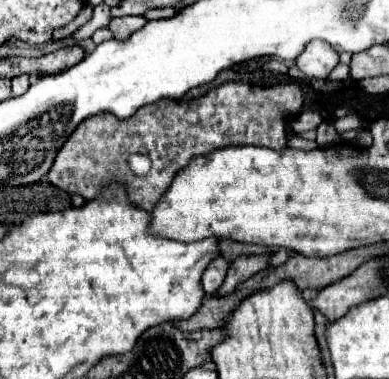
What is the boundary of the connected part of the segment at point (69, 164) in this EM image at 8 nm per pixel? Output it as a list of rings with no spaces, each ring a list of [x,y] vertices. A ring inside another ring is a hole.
[[[225,82],[219,88],[207,92],[205,96],[193,98],[189,102],[179,100],[161,100],[155,104],[147,104],[137,110],[131,118],[115,118],[113,114],[95,114],[95,118],[87,118],[75,128],[75,134],[67,138],[63,148],[59,150],[47,178],[53,186],[65,190],[67,194],[79,194],[85,200],[93,200],[101,194],[107,182],[123,182],[127,186],[129,198],[135,206],[143,210],[153,210],[165,190],[171,186],[175,174],[183,170],[195,156],[207,156],[213,150],[227,146],[265,146],[273,150],[287,148],[287,116],[299,112],[303,106],[303,92],[299,84],[277,84],[271,88],[249,86],[245,82]],[[131,154],[145,154],[151,158],[151,170],[147,176],[135,176],[129,168]]]

